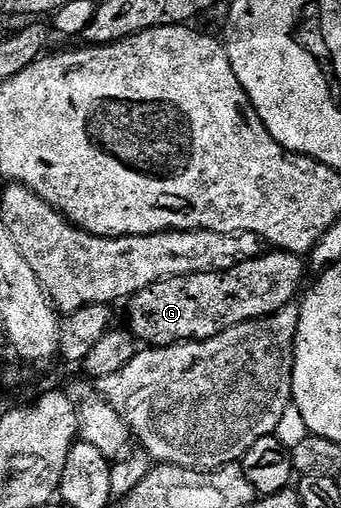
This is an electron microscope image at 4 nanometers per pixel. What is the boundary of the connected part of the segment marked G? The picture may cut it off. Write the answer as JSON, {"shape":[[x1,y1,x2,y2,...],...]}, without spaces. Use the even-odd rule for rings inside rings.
{"shape":[[272,249,269,252,269,255,260,255,257,259,248,259,245,263,238,264,233,271,217,269,203,271,197,275,179,275,173,279,163,279,142,289,127,300,127,330,141,344,148,347,169,347,177,341,209,339,234,325,264,319,267,315,276,315,297,298,296,290,299,289,300,282,304,279,305,260,299,255,293,255,291,251]]}

